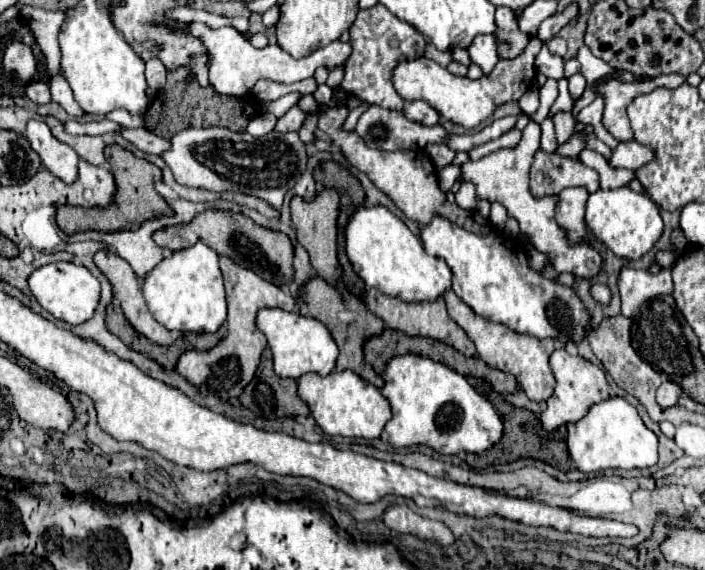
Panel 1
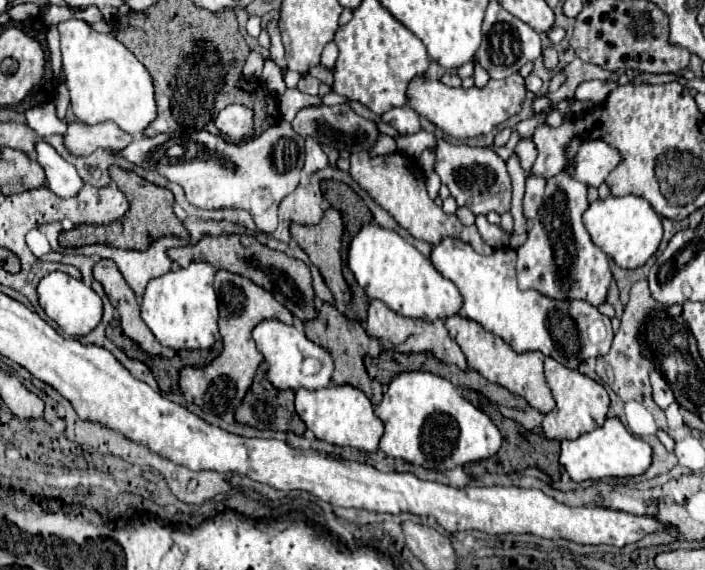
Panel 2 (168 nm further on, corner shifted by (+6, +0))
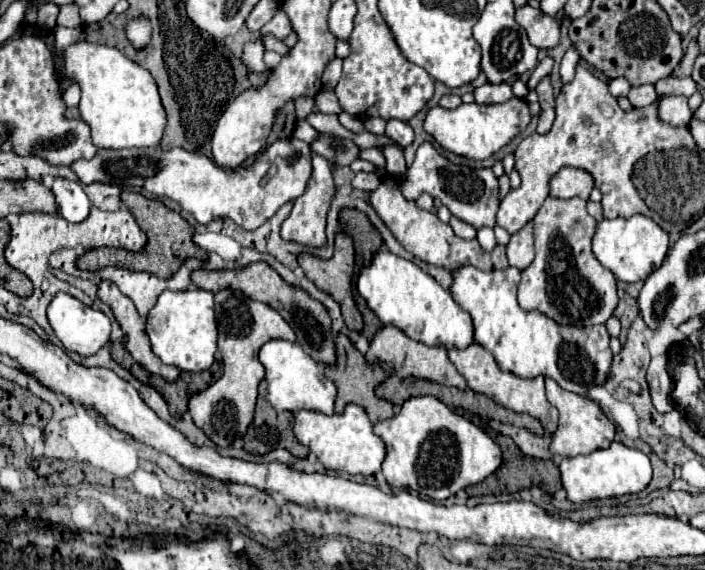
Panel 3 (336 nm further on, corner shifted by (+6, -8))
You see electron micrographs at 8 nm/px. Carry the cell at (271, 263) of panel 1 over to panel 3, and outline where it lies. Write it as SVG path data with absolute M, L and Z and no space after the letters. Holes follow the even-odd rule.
M255 262L255 264L249 264L249 266L239 268L239 270L219 270L219 272L197 270L197 272L193 272L191 278L193 278L193 284L197 284L199 288L209 290L213 294L223 290L223 288L231 288L231 290L243 292L251 300L259 300L259 302L271 306L295 330L297 344L315 362L319 362L323 366L335 366L335 360L337 360L337 356L335 356L335 334L331 330L331 318L329 318L325 306L321 302L313 300L307 292L301 292L299 288L293 288L291 284L287 284L273 268L269 268L269 264Z

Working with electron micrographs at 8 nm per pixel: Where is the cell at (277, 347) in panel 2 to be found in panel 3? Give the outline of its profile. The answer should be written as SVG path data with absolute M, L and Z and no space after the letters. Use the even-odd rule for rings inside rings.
M271 340L261 348L259 360L267 370L265 374L265 380L269 384L267 400L275 410L289 410L289 412L315 410L327 416L333 414L337 390L333 382L327 380L323 366L317 364L309 354L305 354L299 344L293 344L287 340Z

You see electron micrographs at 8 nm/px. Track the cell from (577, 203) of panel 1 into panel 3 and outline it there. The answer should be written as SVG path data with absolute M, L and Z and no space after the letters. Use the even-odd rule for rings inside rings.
M569 198L569 200L545 200L539 208L537 216L533 218L533 238L535 238L535 260L529 268L521 272L519 284L519 306L529 310L539 310L541 314L553 318L557 324L563 326L595 326L605 324L619 302L617 298L617 280L611 270L599 264L599 260L591 252L591 240L597 230L597 220L587 214L585 200Z

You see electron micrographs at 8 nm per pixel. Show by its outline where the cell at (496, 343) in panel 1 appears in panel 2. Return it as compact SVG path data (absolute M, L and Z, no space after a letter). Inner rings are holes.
M459 314L445 318L445 328L449 330L449 334L455 338L455 342L461 346L469 366L473 370L477 370L481 376L485 376L489 382L501 384L503 388L509 388L513 394L523 396L529 406L541 410L543 414L553 410L553 396L551 390L547 386L547 380L543 376L543 360L545 356L541 352L515 352L503 338L487 332L481 324L467 320Z

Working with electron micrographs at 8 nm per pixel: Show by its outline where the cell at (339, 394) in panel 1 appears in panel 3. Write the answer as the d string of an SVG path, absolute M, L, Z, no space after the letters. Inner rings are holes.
M349 404L343 414L325 416L321 412L299 410L295 414L295 436L307 446L317 460L335 472L345 472L351 476L373 476L381 472L381 462L385 460L385 444L379 436L373 434L373 424L369 422L365 410L357 404Z

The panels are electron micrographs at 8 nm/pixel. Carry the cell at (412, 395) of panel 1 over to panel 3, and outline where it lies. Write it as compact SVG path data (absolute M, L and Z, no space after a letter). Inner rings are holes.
M433 396L409 398L401 406L401 412L395 418L377 422L373 426L373 432L387 446L387 456L383 462L383 476L387 478L391 490L413 490L419 496L431 498L431 500L447 500L455 496L459 490L483 482L503 462L499 446L481 428L477 428L473 422L465 420L463 416L451 412L445 404L441 404Z

